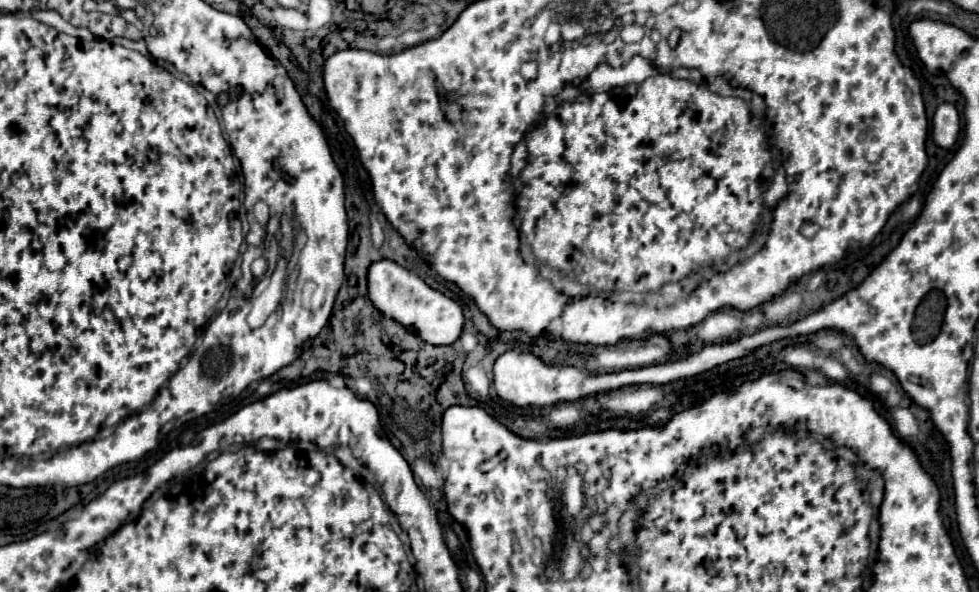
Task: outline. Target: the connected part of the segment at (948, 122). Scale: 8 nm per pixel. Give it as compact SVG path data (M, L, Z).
M940 103L932 115L932 139L938 147L952 147L960 131L960 115L954 105Z

